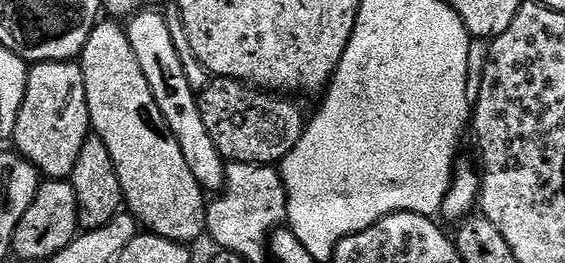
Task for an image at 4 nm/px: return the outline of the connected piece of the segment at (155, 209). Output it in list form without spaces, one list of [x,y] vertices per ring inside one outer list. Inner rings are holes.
[[[114,21],[99,22],[84,45],[80,66],[88,93],[90,126],[93,134],[98,135],[104,145],[108,145],[108,153],[112,153],[112,161],[120,177],[125,210],[133,215],[149,234],[159,235],[168,241],[194,245],[201,235],[207,234],[208,195],[202,190],[196,177],[192,177],[192,169],[188,169],[188,161],[184,161],[184,153],[180,153],[180,145],[176,145],[176,137],[172,137],[160,113],[160,105],[156,105],[156,97],[152,97],[152,89],[148,89],[144,69],[140,69],[140,61],[136,61],[136,53],[132,53],[132,45],[125,30]]]

